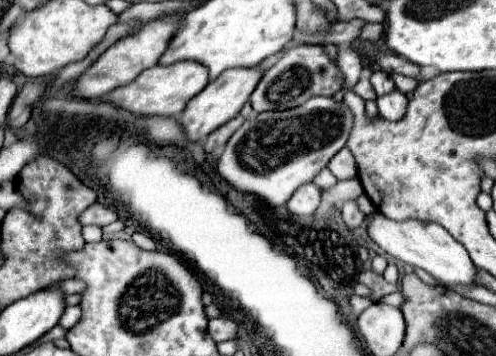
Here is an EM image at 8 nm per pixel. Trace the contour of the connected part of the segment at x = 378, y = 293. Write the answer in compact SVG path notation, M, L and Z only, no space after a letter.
M373 270L361 272L361 274L359 274L359 278L357 278L357 282L367 284L367 286L373 290L373 296L371 296L371 300L373 300L373 302L379 302L383 296L387 296L387 294L391 294L391 292L395 292L395 290L397 290L397 286L387 284L387 282L385 282L385 278L383 278L383 276L379 276L379 274L375 274Z

